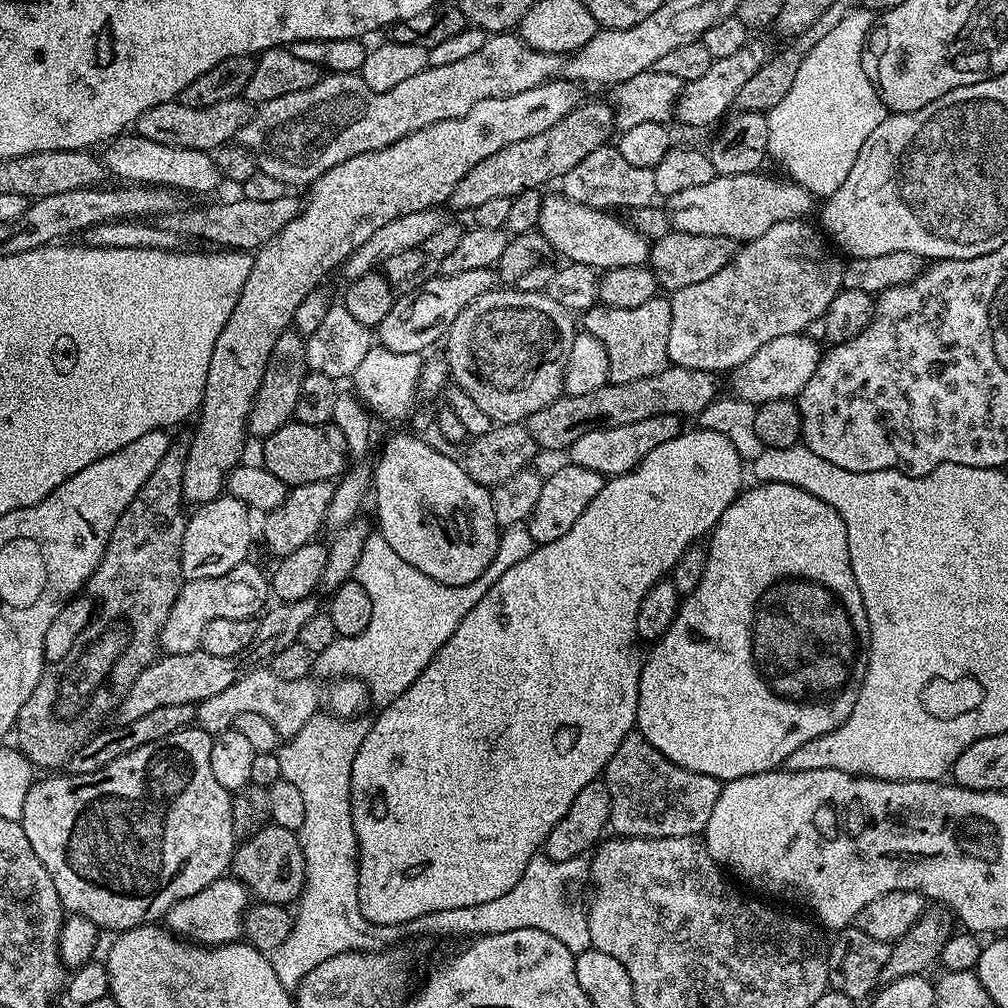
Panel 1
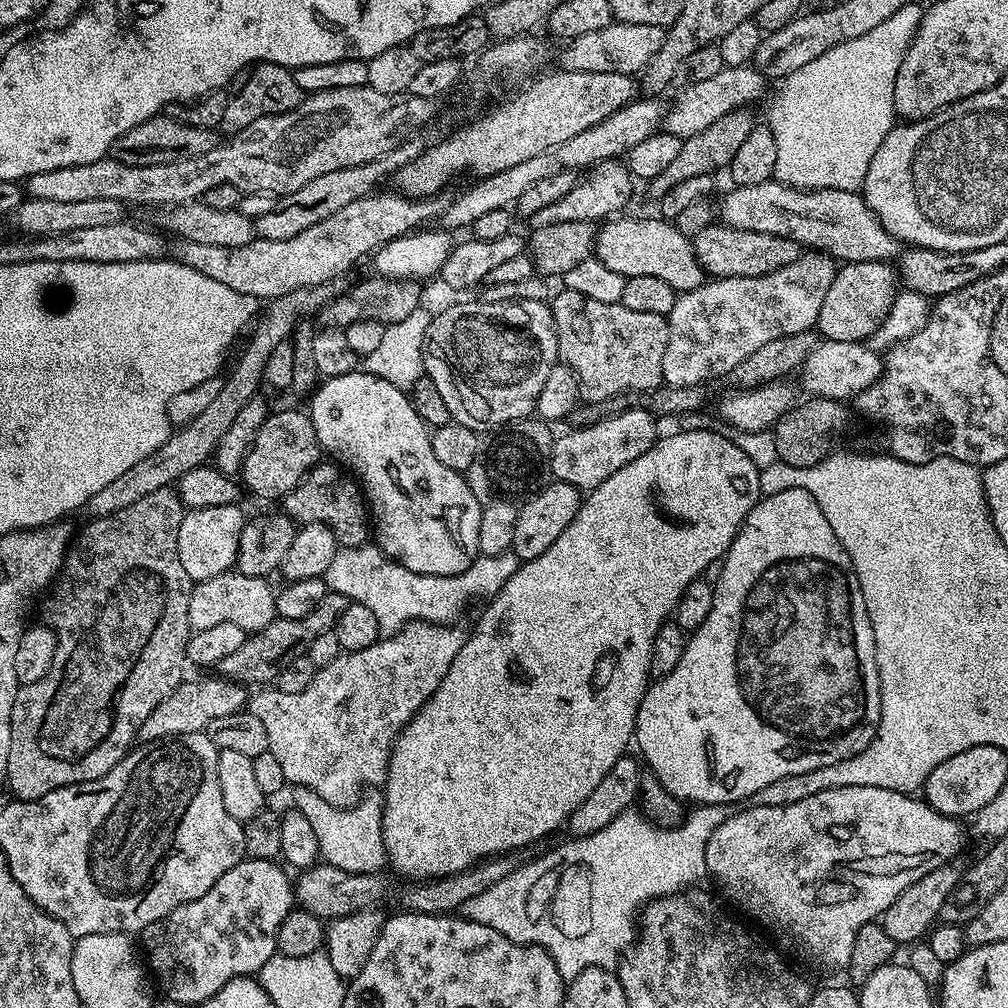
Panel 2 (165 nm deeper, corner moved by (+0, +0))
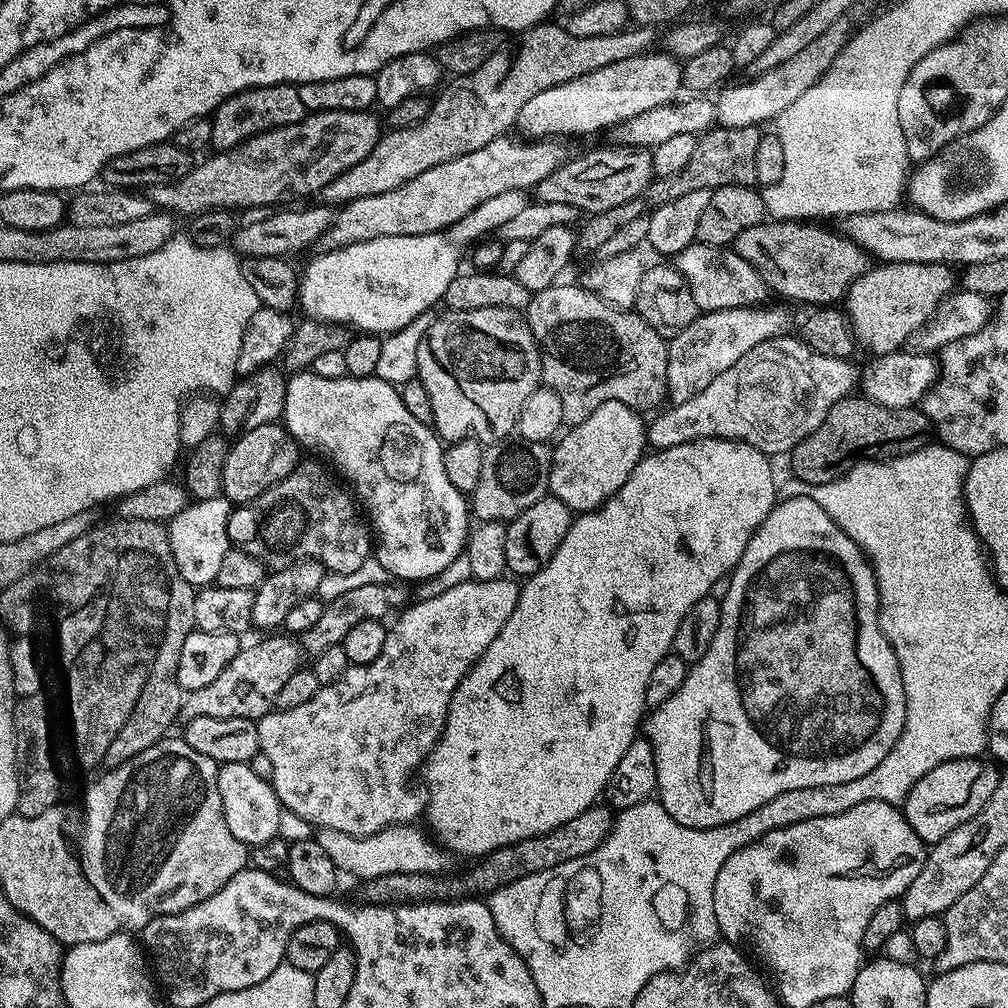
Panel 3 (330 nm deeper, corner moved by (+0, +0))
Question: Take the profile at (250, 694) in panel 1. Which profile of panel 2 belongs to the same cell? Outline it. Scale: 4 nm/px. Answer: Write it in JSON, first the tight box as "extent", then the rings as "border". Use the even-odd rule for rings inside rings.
{"extent":[246,620,466,808],"border":[[[413,620],[396,635],[384,636],[377,640],[374,646],[366,646],[366,650],[346,652],[338,658],[334,658],[334,662],[330,662],[330,666],[319,669],[314,682],[310,682],[310,686],[306,686],[306,690],[301,690],[298,694],[282,694],[282,690],[278,690],[275,686],[264,686],[253,691],[246,705],[246,711],[254,714],[254,718],[258,718],[262,722],[262,727],[266,730],[269,749],[276,753],[278,762],[282,762],[282,770],[286,770],[288,784],[296,788],[309,788],[311,792],[318,794],[318,798],[326,798],[326,802],[330,802],[330,806],[339,808],[351,808],[365,790],[383,785],[388,778],[388,763],[392,757],[392,746],[396,743],[397,736],[412,721],[413,714],[434,694],[434,690],[438,690],[442,678],[446,678],[446,670],[450,670],[450,662],[454,662],[458,650],[462,650],[466,632],[456,627],[460,626],[432,624],[429,620]]]}

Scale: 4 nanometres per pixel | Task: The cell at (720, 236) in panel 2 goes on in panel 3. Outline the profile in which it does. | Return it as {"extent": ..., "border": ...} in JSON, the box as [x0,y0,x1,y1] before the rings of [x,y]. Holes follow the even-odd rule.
{"extent":[734,219,870,306],"border":[[[769,219],[758,226],[750,226],[750,230],[742,230],[742,234],[738,234],[736,239],[734,251],[746,258],[746,262],[750,262],[754,270],[758,270],[760,277],[768,283],[769,289],[775,295],[777,292],[788,300],[801,300],[807,306],[832,306],[843,301],[851,284],[868,271],[870,256],[843,231],[835,232],[834,229],[823,228],[822,225],[820,222]]]}

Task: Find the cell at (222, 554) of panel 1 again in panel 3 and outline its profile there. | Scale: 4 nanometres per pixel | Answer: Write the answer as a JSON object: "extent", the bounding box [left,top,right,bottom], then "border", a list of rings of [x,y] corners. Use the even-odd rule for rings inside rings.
{"extent":[167,494,233,586],"border":[[[221,494],[209,500],[189,502],[173,520],[167,521],[170,550],[174,554],[174,562],[178,566],[178,570],[182,574],[182,578],[186,578],[186,582],[190,582],[194,586],[216,583],[220,563],[230,547],[228,519],[233,507],[233,504]]]}

